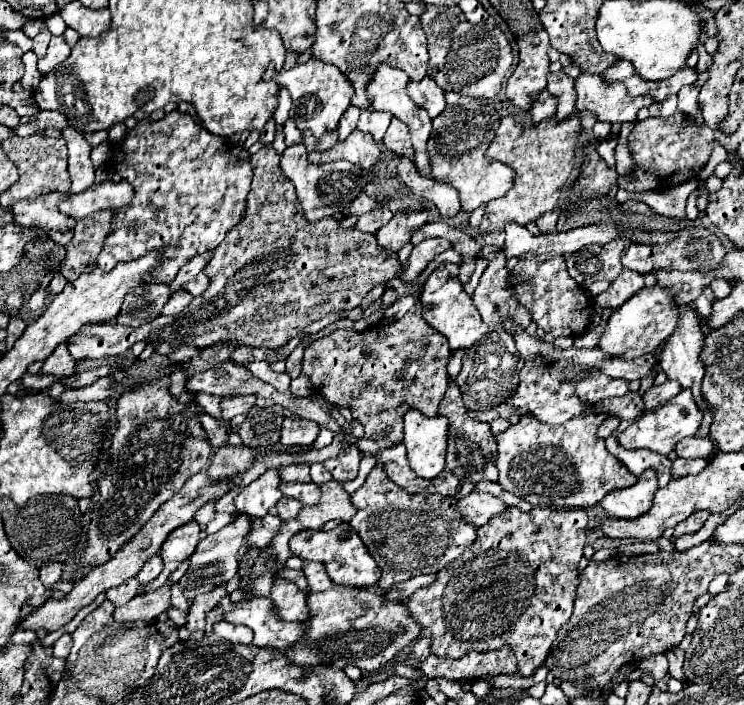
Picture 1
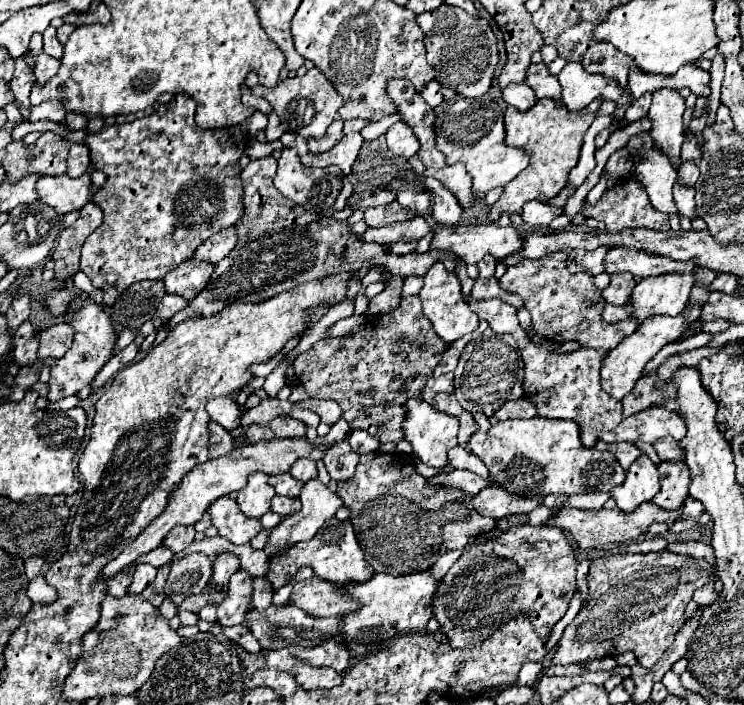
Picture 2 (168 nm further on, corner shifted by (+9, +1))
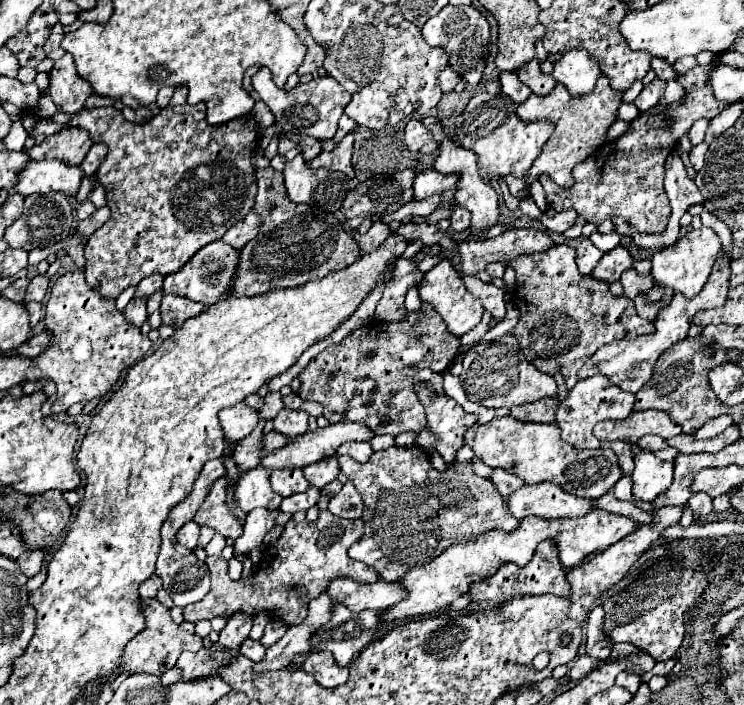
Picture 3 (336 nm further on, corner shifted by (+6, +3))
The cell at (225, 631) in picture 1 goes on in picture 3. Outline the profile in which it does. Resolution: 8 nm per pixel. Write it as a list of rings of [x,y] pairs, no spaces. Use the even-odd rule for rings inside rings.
[[[245,639],[243,643],[241,643],[241,649],[239,649],[239,653],[241,655],[245,655],[245,657],[249,657],[251,661],[261,661],[263,657],[265,657],[265,647],[261,645],[261,641],[253,641],[253,639]]]

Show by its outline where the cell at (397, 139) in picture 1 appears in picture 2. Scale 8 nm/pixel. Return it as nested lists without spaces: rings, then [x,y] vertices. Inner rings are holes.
[[[394,123],[386,133],[386,141],[388,141],[388,149],[404,159],[410,159],[420,149],[416,135],[410,131],[406,123]]]

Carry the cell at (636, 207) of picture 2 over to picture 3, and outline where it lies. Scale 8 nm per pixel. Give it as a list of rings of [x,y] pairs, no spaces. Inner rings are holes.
[[[697,65],[685,75],[679,75],[679,83],[685,87],[683,105],[671,105],[669,109],[653,107],[647,113],[641,113],[635,121],[631,121],[625,135],[605,143],[597,157],[591,157],[573,169],[573,187],[559,189],[559,185],[555,185],[549,177],[539,177],[549,207],[555,211],[575,209],[585,221],[595,225],[605,219],[623,217],[639,233],[663,233],[671,215],[669,199],[663,191],[665,159],[673,153],[677,139],[689,133],[697,119],[713,119],[725,109],[725,105],[715,101],[711,87],[707,85],[705,67]]]

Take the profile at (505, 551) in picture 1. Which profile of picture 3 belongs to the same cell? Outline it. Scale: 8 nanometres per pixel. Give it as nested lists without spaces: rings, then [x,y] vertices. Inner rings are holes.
[[[553,539],[541,541],[537,545],[537,551],[533,555],[533,559],[525,565],[513,565],[513,563],[503,563],[495,575],[485,577],[481,581],[475,581],[469,585],[467,595],[471,597],[469,603],[469,613],[489,613],[493,609],[497,609],[499,605],[503,605],[505,601],[511,601],[513,597],[523,597],[523,595],[555,595],[555,597],[567,597],[571,593],[571,585],[567,581],[567,569],[561,565],[559,561],[559,551]]]

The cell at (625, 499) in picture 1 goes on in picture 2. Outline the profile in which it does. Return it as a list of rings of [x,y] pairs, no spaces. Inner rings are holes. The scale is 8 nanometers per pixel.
[[[640,455],[640,459],[630,465],[626,481],[622,485],[616,485],[610,495],[616,501],[618,509],[632,513],[640,503],[652,501],[658,491],[658,465],[648,455]]]

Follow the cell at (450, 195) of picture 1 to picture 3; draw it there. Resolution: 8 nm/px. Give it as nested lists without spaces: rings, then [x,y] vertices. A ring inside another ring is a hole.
[[[455,205],[451,211],[451,229],[455,231],[463,231],[469,229],[469,221],[471,221],[471,213],[467,213],[467,209],[463,209],[461,205]]]

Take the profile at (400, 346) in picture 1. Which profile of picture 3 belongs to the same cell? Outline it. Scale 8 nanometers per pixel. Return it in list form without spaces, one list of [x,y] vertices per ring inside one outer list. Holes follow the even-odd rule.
[[[421,303],[421,307],[413,313],[405,313],[399,321],[371,321],[359,329],[355,329],[351,335],[347,335],[341,343],[329,345],[325,351],[321,351],[315,359],[309,361],[309,365],[299,373],[301,389],[299,397],[309,401],[319,401],[323,405],[323,417],[329,419],[329,423],[339,421],[355,421],[367,425],[375,435],[399,435],[405,431],[421,433],[427,425],[425,421],[425,409],[417,399],[417,393],[413,391],[413,377],[419,369],[433,369],[435,373],[445,371],[459,351],[459,337],[451,335],[439,317],[439,313],[429,305]]]

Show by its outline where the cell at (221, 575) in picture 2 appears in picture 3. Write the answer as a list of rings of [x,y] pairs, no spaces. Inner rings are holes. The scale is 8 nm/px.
[[[253,509],[247,519],[245,519],[245,531],[239,539],[235,539],[235,557],[249,557],[251,551],[255,551],[267,531],[275,525],[275,515],[277,511],[267,511],[267,509]]]

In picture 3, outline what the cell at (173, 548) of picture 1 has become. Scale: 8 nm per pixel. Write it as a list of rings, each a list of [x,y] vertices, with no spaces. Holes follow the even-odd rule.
[[[195,521],[185,523],[185,525],[177,531],[177,541],[179,541],[179,545],[183,545],[183,547],[187,547],[187,549],[195,549],[197,539],[199,539],[199,525],[197,525]]]

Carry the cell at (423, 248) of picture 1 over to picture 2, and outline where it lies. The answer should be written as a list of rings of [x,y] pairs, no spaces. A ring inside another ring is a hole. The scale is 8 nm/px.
[[[502,215],[496,223],[488,223],[488,225],[454,225],[454,227],[442,227],[434,239],[430,249],[440,249],[440,251],[452,251],[456,253],[464,263],[472,265],[482,261],[484,255],[492,255],[494,259],[502,259],[506,255],[512,255],[516,251],[520,251],[522,247],[522,239],[516,233],[516,229],[510,223],[510,215]]]

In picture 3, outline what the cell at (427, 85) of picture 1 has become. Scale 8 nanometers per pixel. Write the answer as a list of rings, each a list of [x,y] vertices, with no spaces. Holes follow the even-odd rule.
[[[441,71],[437,79],[439,79],[441,93],[449,93],[449,91],[453,91],[453,87],[459,83],[459,77],[455,77],[453,71]]]

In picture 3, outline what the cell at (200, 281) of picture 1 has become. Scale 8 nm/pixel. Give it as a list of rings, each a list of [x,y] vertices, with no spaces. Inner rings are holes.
[[[215,241],[215,243],[199,249],[199,253],[195,253],[195,257],[191,257],[191,261],[187,261],[187,265],[183,265],[183,269],[165,275],[163,291],[171,293],[171,295],[187,297],[191,301],[197,301],[197,303],[203,303],[205,307],[209,307],[209,305],[217,303],[231,287],[231,277],[235,273],[237,257],[239,257],[237,249],[223,245],[223,241]]]

